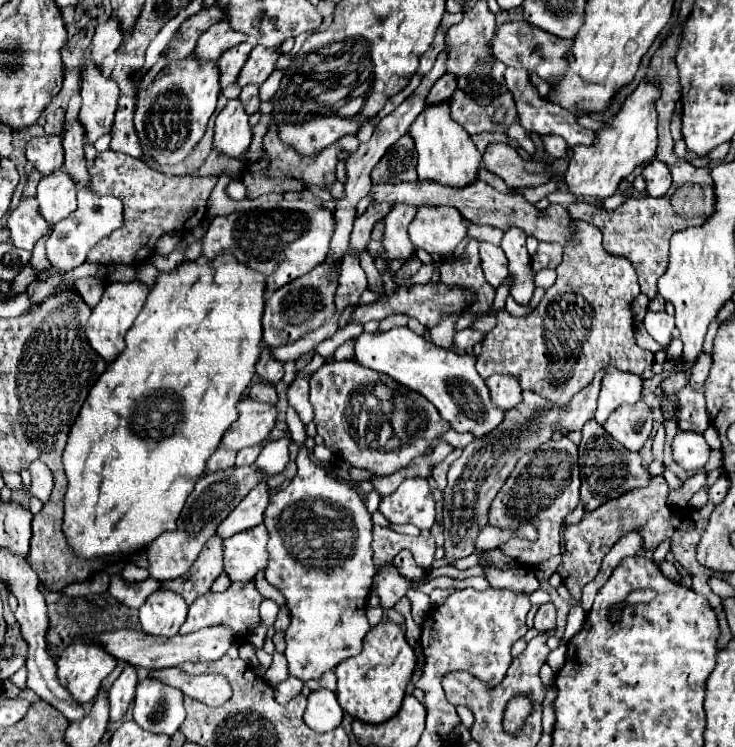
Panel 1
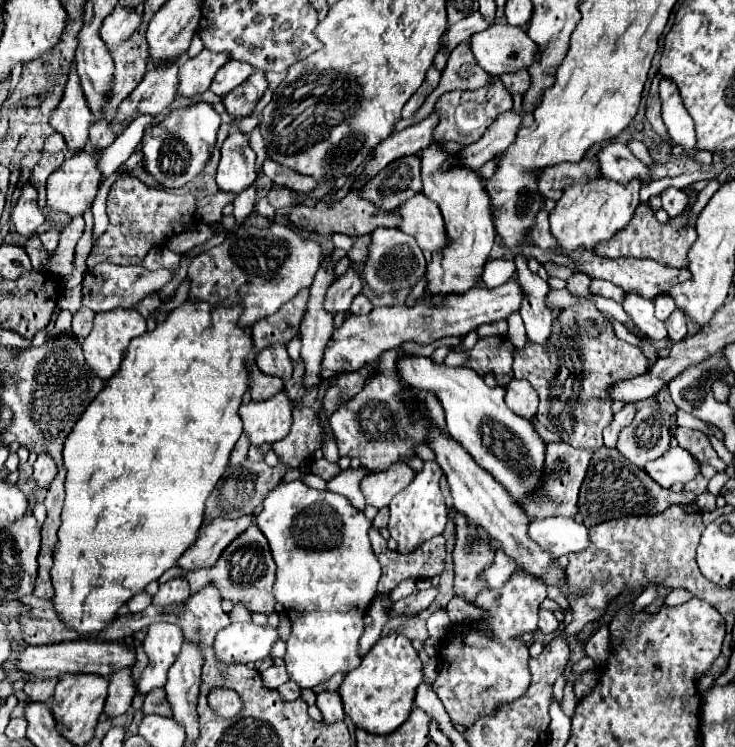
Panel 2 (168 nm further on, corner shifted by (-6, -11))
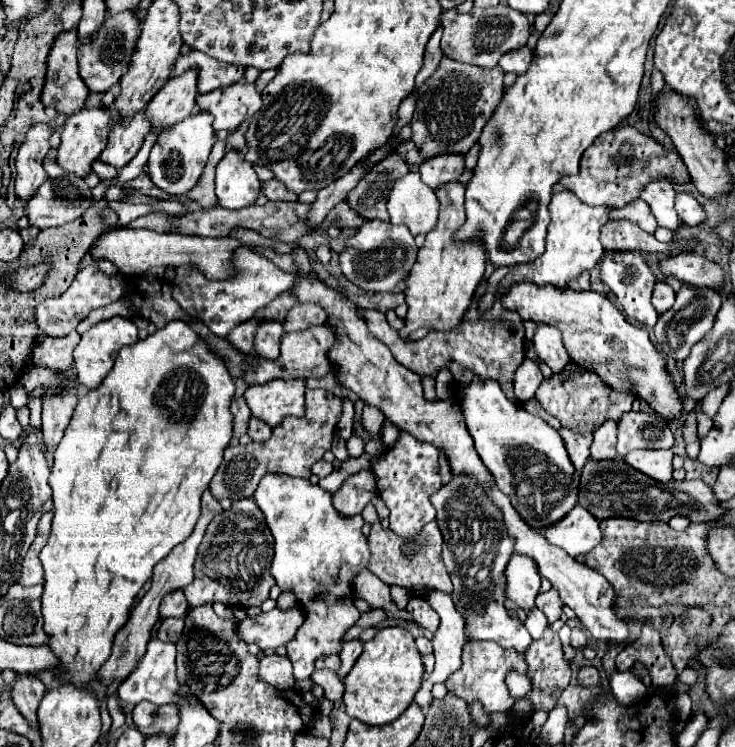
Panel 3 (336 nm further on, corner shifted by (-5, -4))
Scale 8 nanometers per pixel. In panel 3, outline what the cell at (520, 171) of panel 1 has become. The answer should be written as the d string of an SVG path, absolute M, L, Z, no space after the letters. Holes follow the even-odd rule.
M626 126L610 130L604 136L600 136L596 144L592 144L584 152L580 162L580 172L576 176L562 176L558 184L574 192L584 204L590 206L604 204L604 206L622 208L628 202L636 200L642 186L646 186L650 180L658 176L668 176L676 182L684 182L690 178L678 152L670 152L650 136L640 134L632 126Z

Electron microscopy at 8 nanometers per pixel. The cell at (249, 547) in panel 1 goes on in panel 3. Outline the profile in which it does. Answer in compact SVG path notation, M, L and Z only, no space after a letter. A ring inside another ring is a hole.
M244 498L232 504L230 510L224 510L214 516L208 526L208 532L200 544L198 558L194 564L194 582L184 588L186 600L190 606L200 606L206 602L222 602L226 606L260 606L266 598L270 588L276 584L270 574L270 564L274 560L274 540L264 520L264 514L254 504L252 498Z

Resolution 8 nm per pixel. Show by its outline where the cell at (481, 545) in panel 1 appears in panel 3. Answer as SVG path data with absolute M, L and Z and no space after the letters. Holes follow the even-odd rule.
M574 506L562 520L544 526L540 532L550 544L564 548L572 558L584 556L602 540L600 522L582 506Z

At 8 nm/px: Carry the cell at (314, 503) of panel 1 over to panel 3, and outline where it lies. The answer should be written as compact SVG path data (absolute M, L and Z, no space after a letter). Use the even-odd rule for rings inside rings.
M266 474L254 492L254 502L264 512L266 524L274 536L276 556L274 556L270 572L282 592L292 592L296 596L296 602L302 606L302 612L304 612L302 628L286 644L288 658L294 664L294 678L304 680L304 678L312 676L316 658L340 654L344 634L360 618L360 612L354 606L352 588L354 588L356 576L362 570L366 570L370 564L370 548L368 548L366 536L362 534L364 520L360 514L340 516L340 512L336 512L332 508L330 492L322 490L320 486L312 486L304 478L292 478L292 476L284 476L284 474Z

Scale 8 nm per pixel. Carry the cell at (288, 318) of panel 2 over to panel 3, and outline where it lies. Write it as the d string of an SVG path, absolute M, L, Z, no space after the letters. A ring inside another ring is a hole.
M252 318L252 320L246 320L244 324L236 326L230 334L228 334L228 340L242 352L246 354L252 354L254 352L254 332L258 328L258 324L262 324L264 318Z

